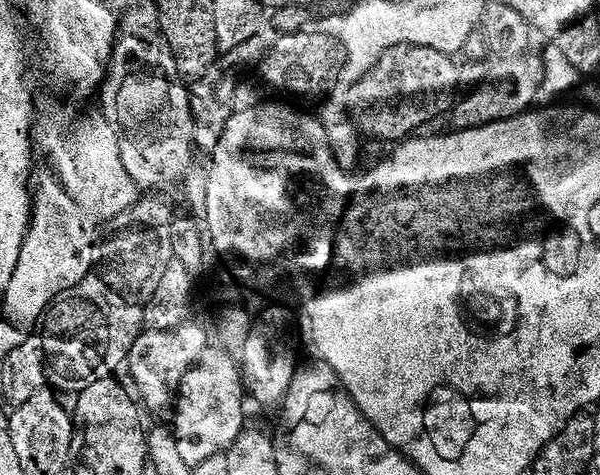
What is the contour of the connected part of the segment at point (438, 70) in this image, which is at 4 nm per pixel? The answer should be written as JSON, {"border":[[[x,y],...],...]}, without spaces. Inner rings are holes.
{"border":[[[410,43],[387,49],[383,57],[355,83],[348,84],[349,91],[343,96],[347,108],[347,118],[362,136],[370,135],[373,139],[393,139],[400,141],[412,136],[417,127],[436,115],[444,116],[454,102],[453,90],[457,87],[457,67],[450,56],[443,51],[430,47],[415,47]]]}

